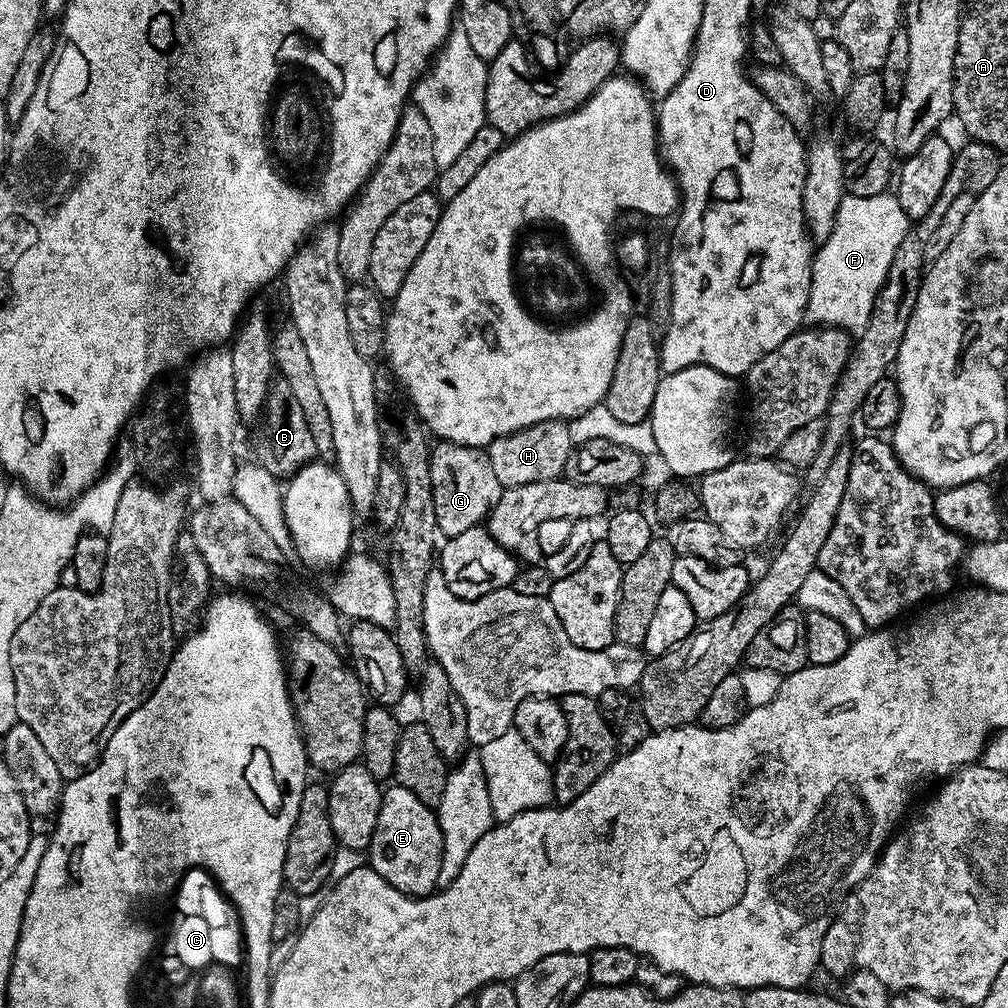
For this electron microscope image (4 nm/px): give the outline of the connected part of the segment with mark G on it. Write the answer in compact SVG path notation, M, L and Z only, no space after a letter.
M440 440L431 445L431 456L426 460L426 480L433 490L437 533L447 538L483 525L494 510L501 494L501 486L484 448L471 448Z

